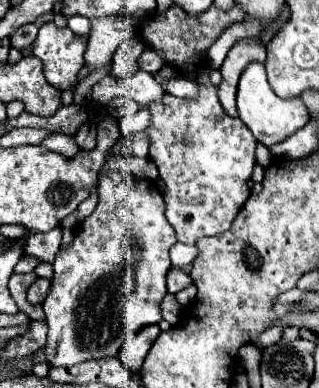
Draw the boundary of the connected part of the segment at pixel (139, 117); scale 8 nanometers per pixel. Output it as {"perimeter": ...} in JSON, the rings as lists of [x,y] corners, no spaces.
{"perimeter":[[[141,108],[130,119],[119,119],[121,135],[125,138],[133,136],[135,133],[145,130],[151,123],[151,114],[148,108]]]}

